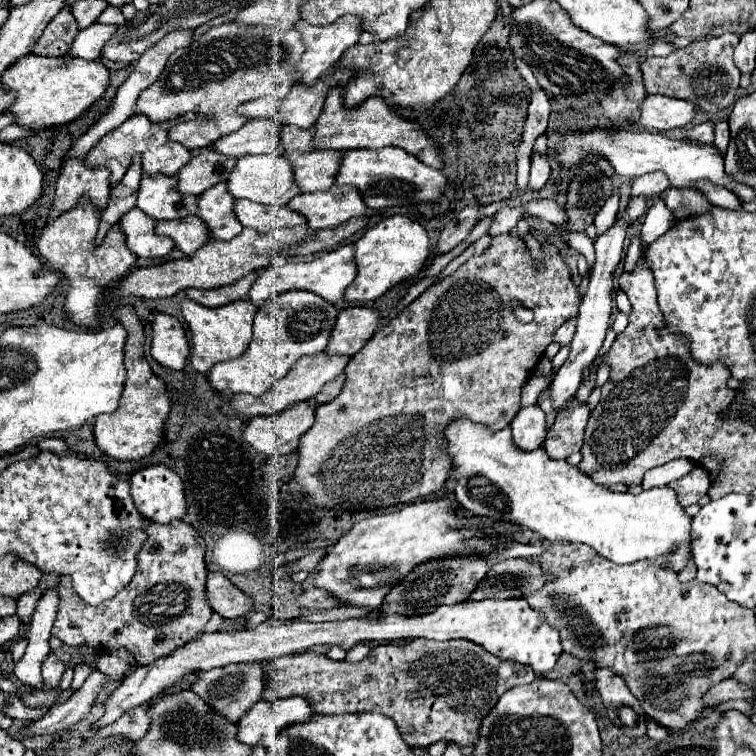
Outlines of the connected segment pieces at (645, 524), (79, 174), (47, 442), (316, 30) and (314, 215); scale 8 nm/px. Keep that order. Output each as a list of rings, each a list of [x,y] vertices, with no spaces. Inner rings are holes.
[[[456,418],[454,422],[450,422],[444,430],[444,440],[446,440],[446,452],[448,456],[452,458],[452,472],[450,472],[450,478],[456,480],[456,488],[454,488],[454,494],[456,494],[456,500],[468,510],[472,512],[474,516],[484,516],[484,518],[502,518],[502,520],[510,520],[514,524],[522,524],[534,532],[538,532],[542,538],[550,540],[550,542],[582,542],[582,544],[588,544],[592,546],[600,556],[616,562],[616,564],[630,564],[630,562],[638,562],[638,560],[658,560],[660,556],[666,558],[666,568],[670,570],[676,570],[680,572],[686,562],[688,562],[688,554],[692,552],[690,550],[690,516],[684,514],[684,508],[678,504],[678,498],[676,494],[662,486],[662,488],[652,488],[652,490],[646,490],[646,492],[640,492],[638,496],[630,494],[630,492],[624,492],[624,494],[618,494],[618,492],[612,492],[608,490],[606,486],[600,486],[596,482],[592,482],[590,476],[586,476],[580,468],[576,466],[570,466],[566,460],[550,460],[550,456],[546,456],[546,450],[544,448],[536,448],[534,452],[522,452],[516,448],[516,444],[512,442],[512,432],[510,428],[502,428],[498,432],[486,428],[484,424],[476,424],[468,418]]]
[[[64,158],[62,172],[56,180],[54,212],[68,212],[82,196],[88,196],[103,210],[110,198],[110,170],[88,168],[82,158]]]
[[[47,438],[37,444],[38,449],[48,450],[62,456],[66,453],[67,446],[65,442],[58,438]]]
[[[346,14],[342,18],[338,18],[334,24],[330,26],[312,26],[304,20],[300,20],[296,26],[294,26],[302,38],[304,38],[304,44],[306,44],[306,52],[304,56],[300,58],[298,66],[296,66],[296,72],[300,72],[300,80],[306,82],[306,84],[314,84],[318,78],[322,78],[330,68],[336,66],[336,62],[342,58],[344,50],[358,44],[358,38],[360,34],[364,32],[362,28],[362,18],[360,16],[354,16],[354,14]]]
[[[332,186],[326,192],[300,194],[290,200],[288,208],[300,212],[312,230],[338,228],[338,224],[344,224],[354,216],[368,214],[358,190],[342,186]]]

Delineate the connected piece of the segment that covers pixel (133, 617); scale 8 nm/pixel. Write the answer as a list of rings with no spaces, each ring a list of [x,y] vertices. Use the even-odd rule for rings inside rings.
[[[172,520],[164,526],[152,522],[146,528],[146,534],[148,542],[138,552],[138,570],[134,574],[132,586],[126,586],[112,600],[92,608],[76,596],[70,578],[64,576],[60,580],[60,604],[52,636],[76,648],[124,648],[134,656],[138,666],[146,666],[162,656],[170,656],[174,648],[196,640],[196,636],[206,630],[212,608],[206,602],[206,544],[200,546],[198,530],[182,520]]]

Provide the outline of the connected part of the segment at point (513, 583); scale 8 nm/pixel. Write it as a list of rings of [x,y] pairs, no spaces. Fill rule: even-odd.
[[[510,558],[494,562],[484,580],[474,588],[468,602],[486,598],[516,598],[522,592],[536,592],[548,582],[548,574],[532,558]]]

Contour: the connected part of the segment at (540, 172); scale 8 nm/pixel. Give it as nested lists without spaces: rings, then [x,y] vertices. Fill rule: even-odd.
[[[534,152],[534,154],[532,154],[530,184],[528,184],[528,188],[530,188],[530,190],[540,190],[540,188],[546,184],[548,178],[550,178],[550,164],[548,164],[546,156]]]

